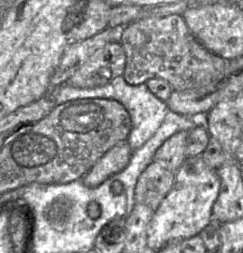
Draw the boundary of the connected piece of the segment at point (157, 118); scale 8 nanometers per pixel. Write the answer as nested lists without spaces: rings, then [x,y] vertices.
[[[123,76],[114,78],[106,85],[93,88],[76,88],[68,85],[68,91],[66,92],[85,95],[85,98],[82,99],[113,99],[121,103],[128,111],[131,118],[132,128],[128,135],[127,142],[132,150],[132,153],[142,147],[155,134],[161,126],[168,111],[166,103],[152,94],[145,83],[131,85],[126,82]]]

